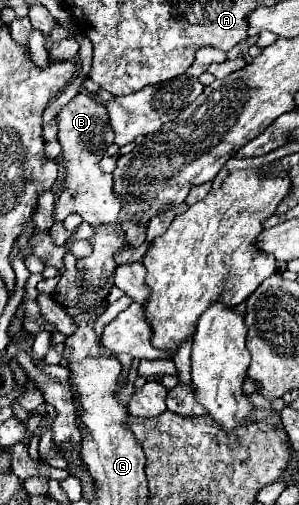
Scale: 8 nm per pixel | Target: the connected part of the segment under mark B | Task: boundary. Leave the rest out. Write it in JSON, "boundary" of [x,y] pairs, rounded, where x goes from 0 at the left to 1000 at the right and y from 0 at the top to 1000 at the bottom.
{"boundary":[[[258,184],[197,224],[191,224],[191,267],[211,291],[211,323],[217,323],[217,378],[184,402],[184,438],[211,438],[231,422],[264,422],[278,438],[311,450],[365,446],[398,450],[398,418],[405,402],[385,394],[378,378],[378,347],[344,343],[324,323],[338,319],[351,295],[378,283],[371,248],[358,244],[358,216],[344,204],[304,196],[284,184]]]}

